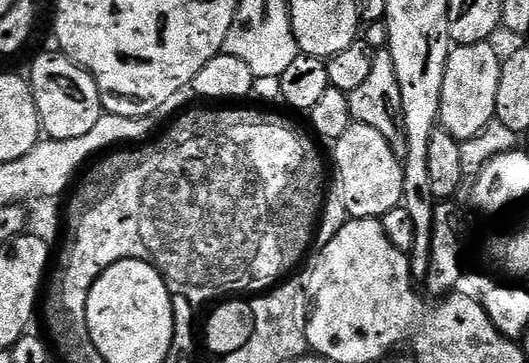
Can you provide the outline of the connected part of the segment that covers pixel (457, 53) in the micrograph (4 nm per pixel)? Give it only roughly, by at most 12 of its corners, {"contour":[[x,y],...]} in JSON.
{"contour":[[456,44],[439,127],[461,142],[496,120],[502,56]]}

